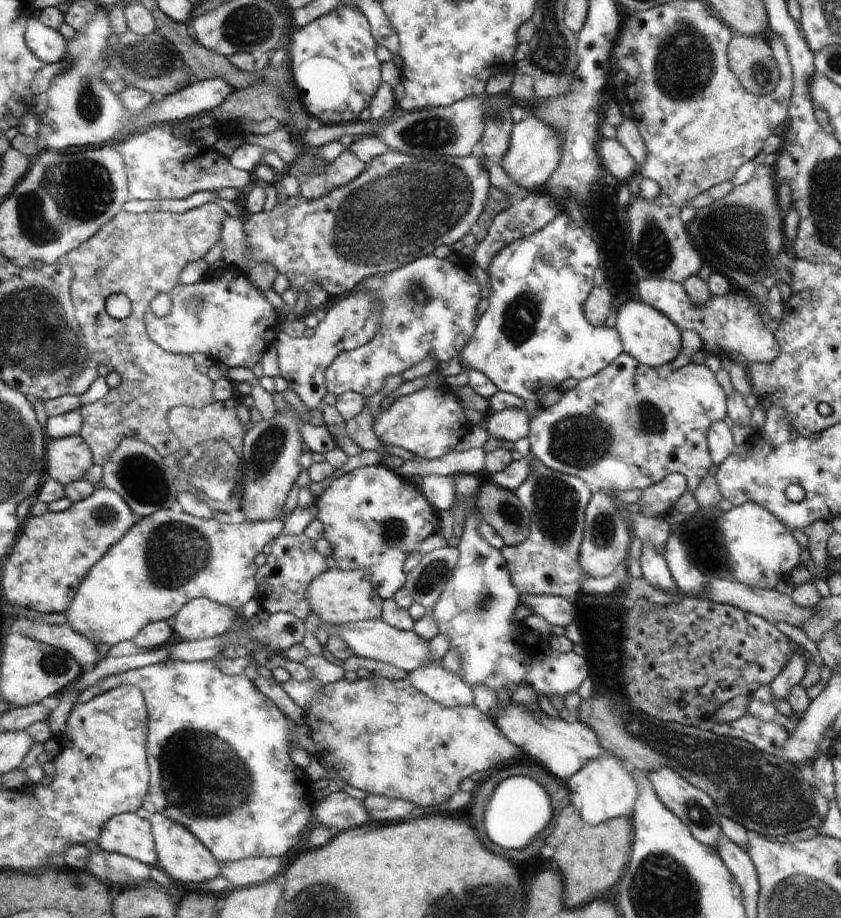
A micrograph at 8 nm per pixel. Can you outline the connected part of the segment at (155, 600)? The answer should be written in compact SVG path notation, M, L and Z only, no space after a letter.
M162 509L133 526L124 540L114 545L94 566L66 616L78 632L85 634L99 646L106 643L112 646L124 640L134 641L148 625L176 617L190 601L204 596L241 611L246 602L257 598L254 582L254 574L257 574L254 564L256 554L282 535L284 528L282 519L222 523L216 519L198 518L186 511Z

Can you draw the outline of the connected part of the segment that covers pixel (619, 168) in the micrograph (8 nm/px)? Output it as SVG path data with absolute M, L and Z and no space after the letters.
M602 137L598 141L598 154L608 172L620 183L628 182L630 176L638 173L634 158L616 138Z

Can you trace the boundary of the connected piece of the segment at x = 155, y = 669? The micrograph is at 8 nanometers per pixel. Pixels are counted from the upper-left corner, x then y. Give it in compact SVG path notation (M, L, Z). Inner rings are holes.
M168 659L130 672L120 672L84 690L73 708L125 684L139 686L145 691L149 706L150 799L158 812L190 827L223 865L248 857L280 858L300 842L300 834L306 830L310 818L310 802L306 802L308 774L290 760L289 752L298 745L315 754L306 724L292 724L268 697L250 684L247 673L226 674L217 661Z

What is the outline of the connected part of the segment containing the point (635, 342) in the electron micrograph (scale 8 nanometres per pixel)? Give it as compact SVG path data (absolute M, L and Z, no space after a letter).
M632 299L621 305L614 315L617 318L614 328L618 331L621 341L624 343L624 352L637 359L638 362L649 367L661 367L676 360L678 354L680 354L680 348L682 348L680 328L656 307L650 306L642 300Z

